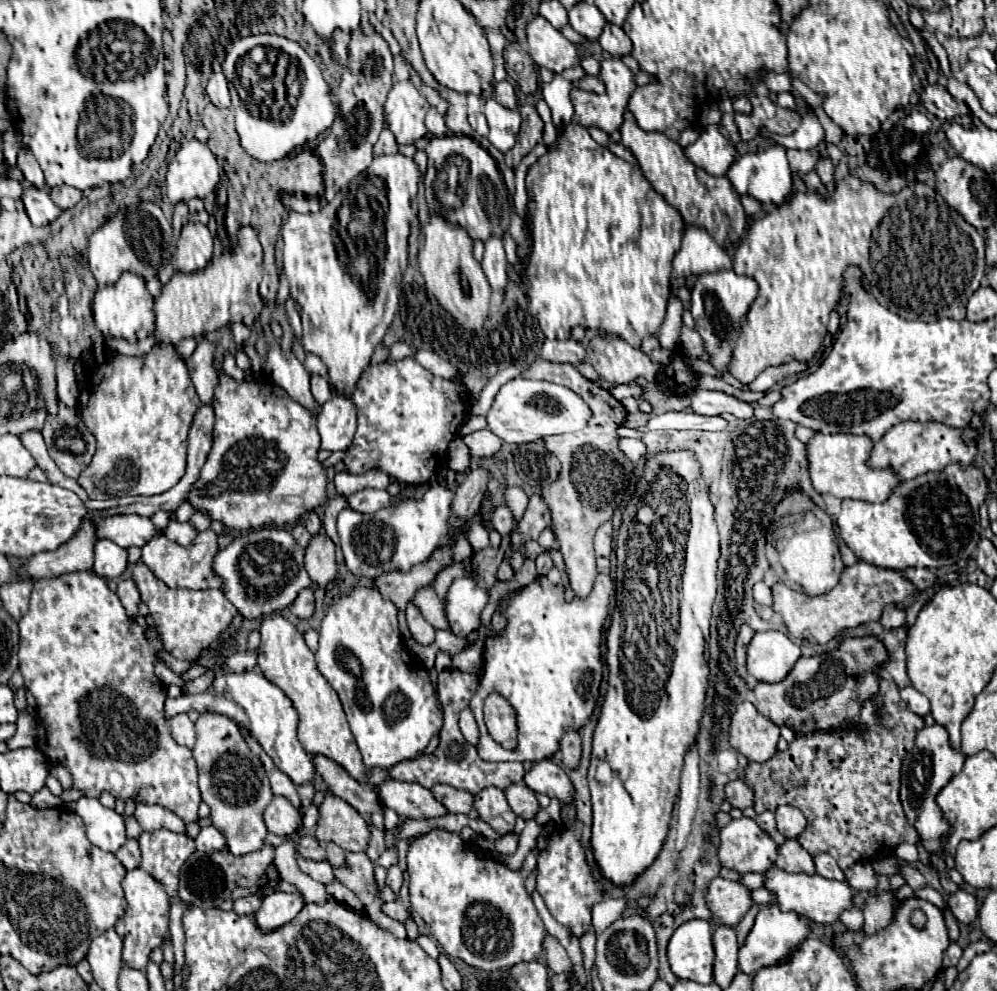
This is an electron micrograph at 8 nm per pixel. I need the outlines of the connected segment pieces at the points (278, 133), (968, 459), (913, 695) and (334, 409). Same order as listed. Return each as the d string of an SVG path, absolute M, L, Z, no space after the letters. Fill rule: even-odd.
M259 34L245 37L245 41L238 39L230 49L228 55L222 65L224 75L228 80L228 88L231 95L231 108L236 117L236 131L240 135L242 147L256 159L260 161L274 161L274 159L282 159L286 157L292 149L304 145L310 139L316 139L320 133L324 133L326 129L330 129L334 117L336 117L336 105L330 99L330 87L322 77L320 67L314 63L314 59L308 55L306 51L295 41L275 34ZM255 46L272 47L287 53L290 57L298 59L300 63L300 71L302 71L302 85L300 85L300 103L294 107L292 115L288 117L288 121L274 121L274 119L264 119L264 117L254 117L246 105L242 105L238 92L233 84L236 78L236 63L240 57L244 57Z
M902 421L902 423L894 425L882 437L882 441L878 441L874 445L868 465L876 467L876 469L892 467L902 479L914 479L928 471L942 471L942 469L946 469L946 465L952 465L952 463L958 463L964 469L966 465L974 463L976 453L978 453L976 445L962 441L962 429L948 427L942 423Z
M914 687L902 689L902 691L900 691L900 697L902 697L902 701L906 703L906 707L908 707L912 713L916 713L916 715L920 715L920 717L924 717L924 715L930 713L930 701L928 701L922 693L918 693Z
M334 395L322 405L318 415L318 433L322 437L322 449L346 451L352 445L356 433L358 409L350 397Z

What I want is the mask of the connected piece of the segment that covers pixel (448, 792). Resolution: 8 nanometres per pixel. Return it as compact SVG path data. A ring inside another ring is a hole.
M434 785L434 797L450 811L450 813L464 813L468 815L474 809L474 795L450 785Z

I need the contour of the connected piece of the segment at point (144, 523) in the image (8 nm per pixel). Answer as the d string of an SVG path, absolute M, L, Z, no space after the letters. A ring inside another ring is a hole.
M138 515L102 517L94 527L96 539L110 539L124 549L132 545L142 547L156 533L158 529L152 525L152 521L148 517L138 517Z

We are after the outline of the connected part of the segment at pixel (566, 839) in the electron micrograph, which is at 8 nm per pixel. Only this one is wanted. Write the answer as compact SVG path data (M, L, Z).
M572 831L552 833L548 849L540 851L536 889L542 895L552 917L558 923L570 927L574 935L582 937L584 935L584 923L590 923L592 905L600 901L602 891L600 891L598 881L590 875L590 869L588 869L586 859L584 859L584 847Z

